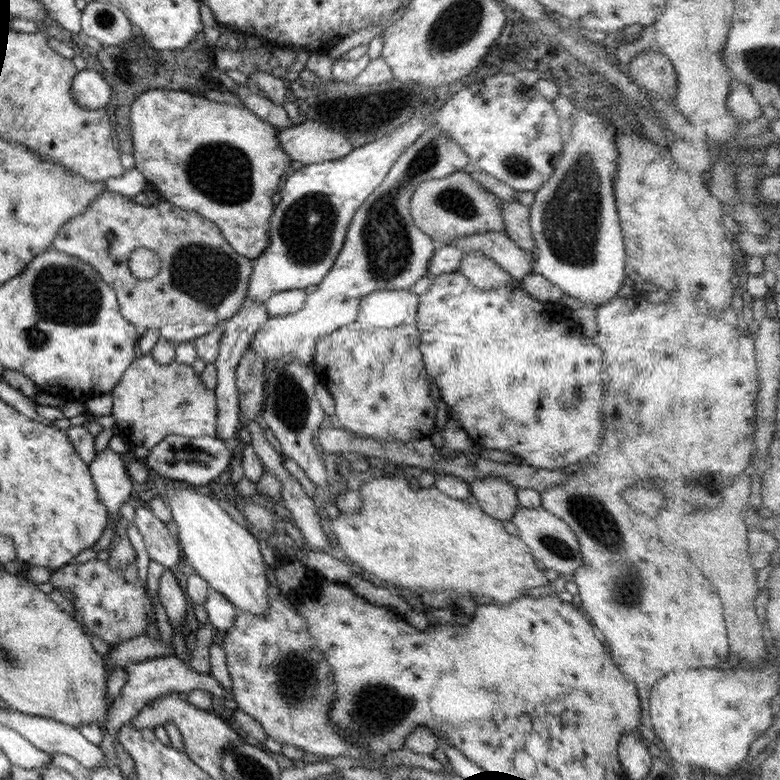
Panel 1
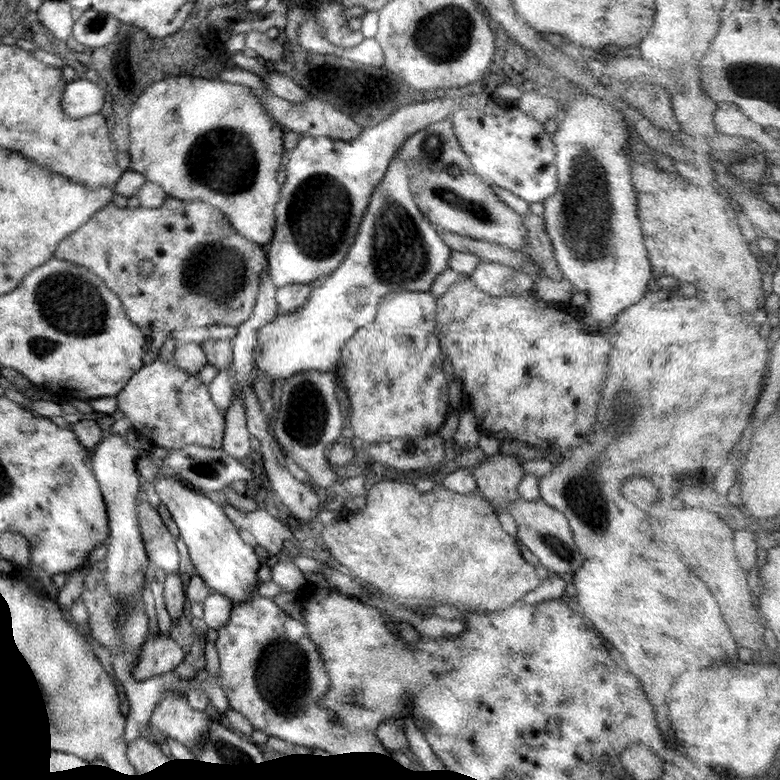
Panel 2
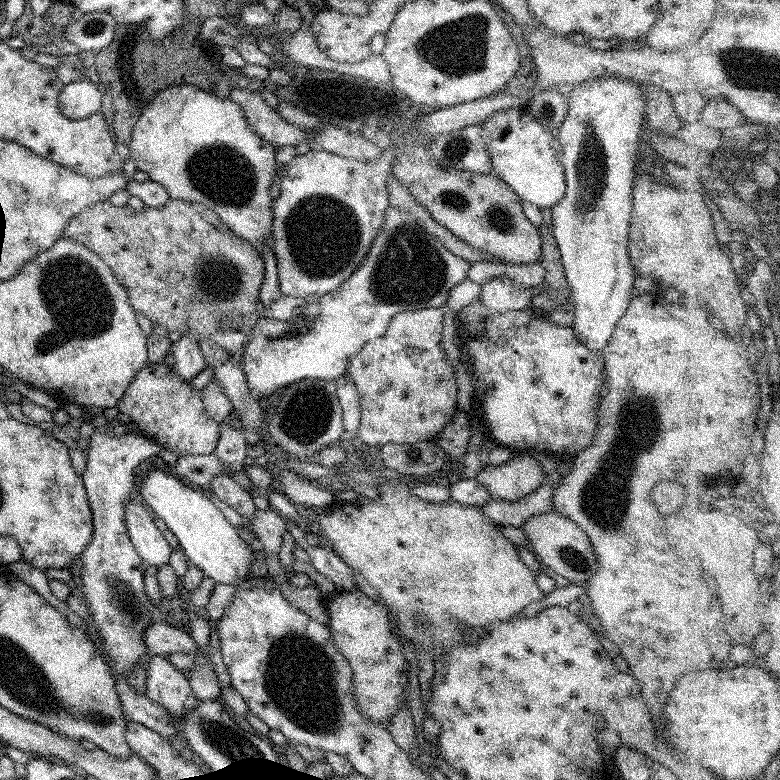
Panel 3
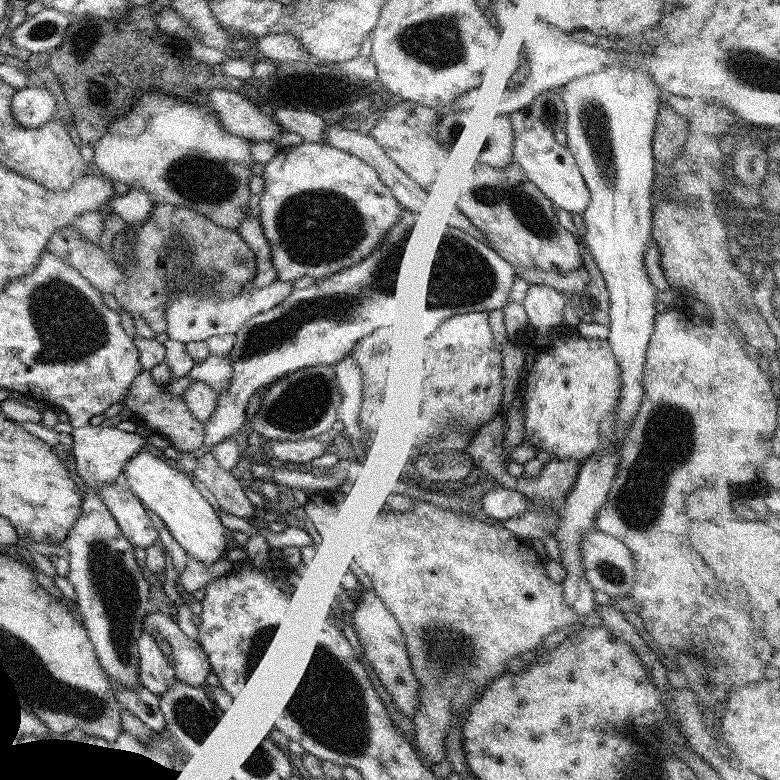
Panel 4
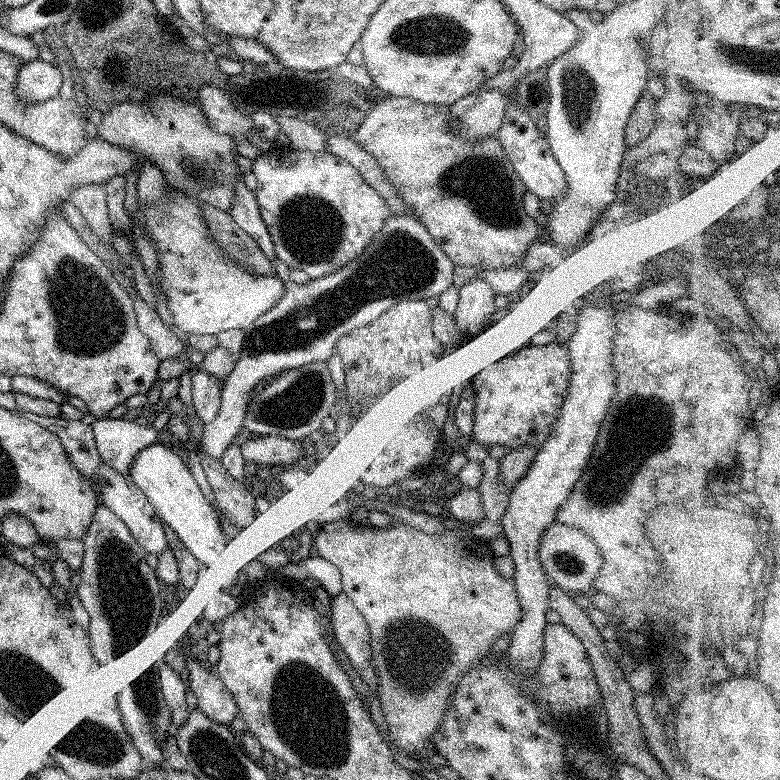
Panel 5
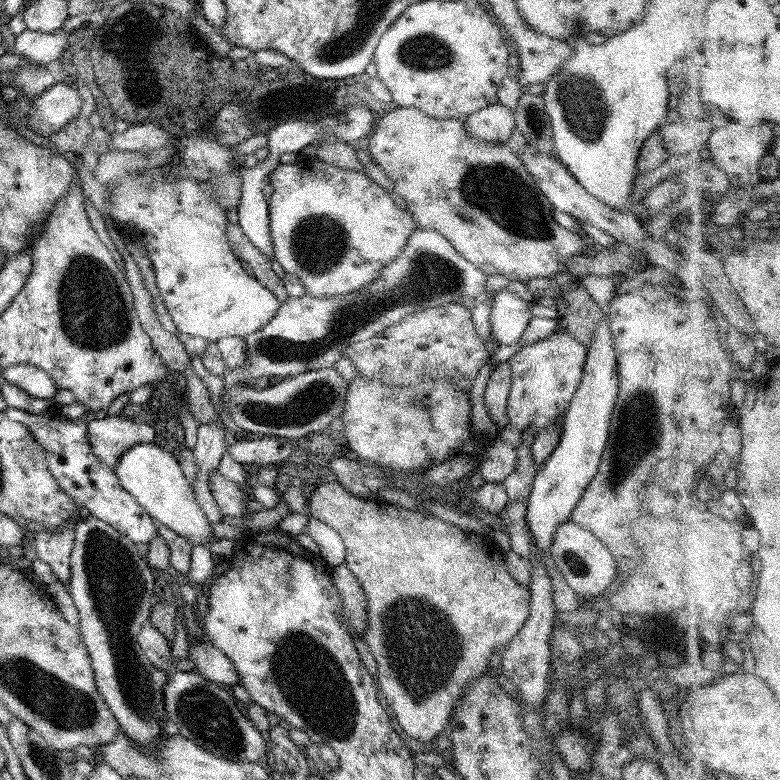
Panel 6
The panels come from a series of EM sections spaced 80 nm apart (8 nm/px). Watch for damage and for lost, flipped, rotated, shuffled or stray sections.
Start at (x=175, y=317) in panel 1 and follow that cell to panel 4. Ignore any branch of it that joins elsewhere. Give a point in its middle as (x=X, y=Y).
(x=218, y=266)

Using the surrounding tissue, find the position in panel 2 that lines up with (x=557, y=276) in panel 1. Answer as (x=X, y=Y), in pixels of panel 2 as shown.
(x=577, y=277)

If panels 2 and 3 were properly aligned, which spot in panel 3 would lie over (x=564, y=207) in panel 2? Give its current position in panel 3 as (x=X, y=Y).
(x=567, y=211)

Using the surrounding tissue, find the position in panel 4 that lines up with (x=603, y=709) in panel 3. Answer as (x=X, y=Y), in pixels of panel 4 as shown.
(x=650, y=722)

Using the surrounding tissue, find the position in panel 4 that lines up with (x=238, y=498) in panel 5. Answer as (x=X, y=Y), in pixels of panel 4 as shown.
(x=235, y=492)

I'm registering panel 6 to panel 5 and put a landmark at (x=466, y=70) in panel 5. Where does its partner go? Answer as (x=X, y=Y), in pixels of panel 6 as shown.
(x=463, y=89)

